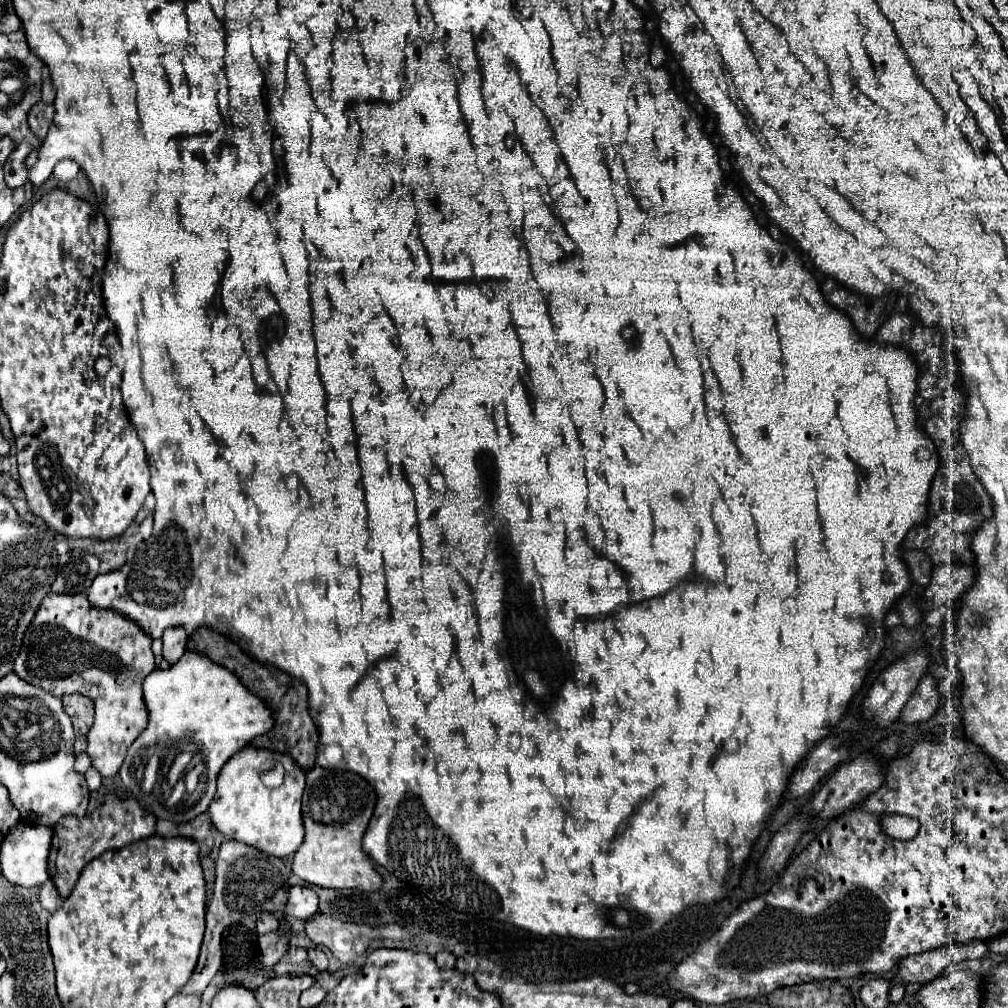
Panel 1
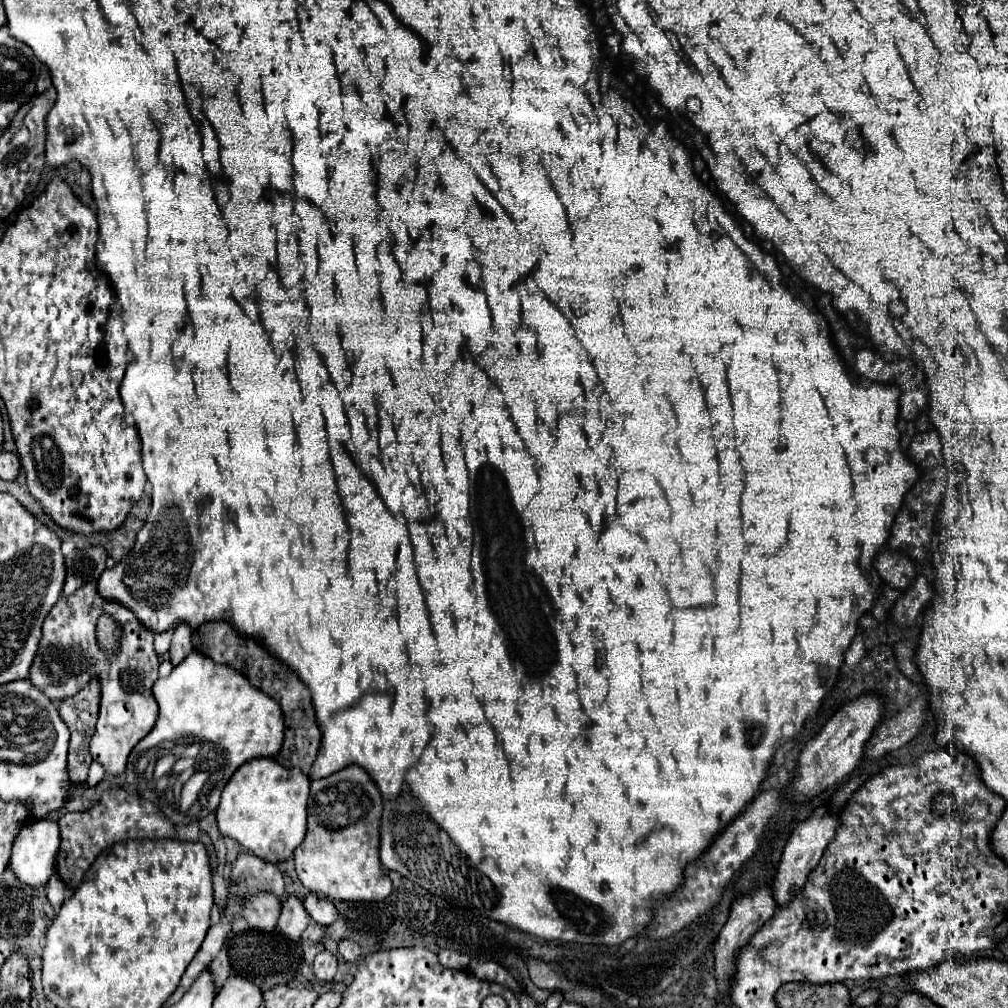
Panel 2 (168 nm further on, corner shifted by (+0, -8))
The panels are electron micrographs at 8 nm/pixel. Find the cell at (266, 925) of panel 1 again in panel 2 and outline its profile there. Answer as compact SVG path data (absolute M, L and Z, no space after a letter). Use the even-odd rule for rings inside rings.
M255 895L251 901L245 903L243 917L249 923L249 927L259 931L273 931L279 919L281 905L273 899L273 895Z

